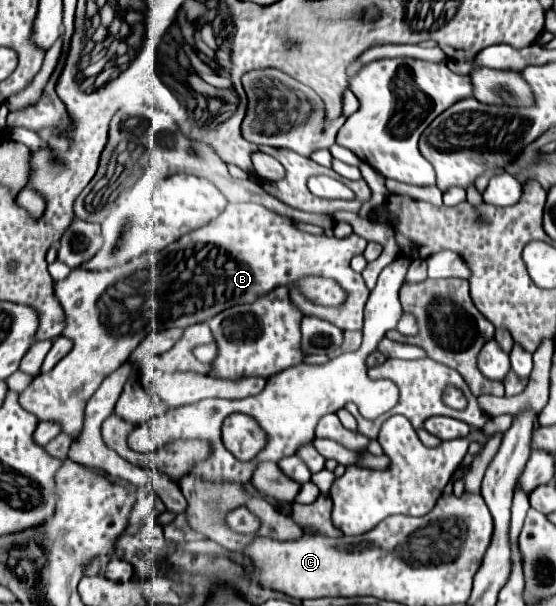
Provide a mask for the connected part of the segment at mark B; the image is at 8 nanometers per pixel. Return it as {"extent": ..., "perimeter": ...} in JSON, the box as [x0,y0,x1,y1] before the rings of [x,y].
{"extent":[18,202,368,440],"perimeter":[[[248,202],[228,204],[218,218],[188,232],[160,252],[148,252],[114,270],[106,270],[104,274],[110,276],[110,280],[104,292],[116,290],[116,296],[102,298],[102,270],[72,270],[66,280],[54,286],[66,312],[66,328],[62,334],[74,340],[74,348],[50,372],[34,376],[32,384],[18,398],[20,406],[40,422],[60,424],[62,432],[76,440],[84,428],[84,408],[90,396],[108,374],[130,358],[134,348],[150,332],[206,322],[226,308],[256,302],[270,290],[292,284],[304,274],[332,276],[348,294],[342,308],[318,308],[306,304],[298,292],[292,292],[290,300],[304,316],[322,318],[340,330],[362,330],[368,288],[362,274],[350,268],[350,260],[354,254],[364,252],[364,248],[366,240],[358,234],[350,234],[342,240],[312,236],[298,230],[288,216]]]}

